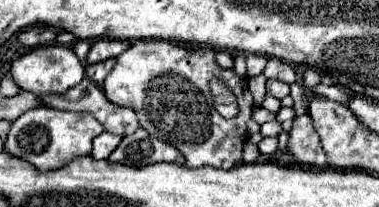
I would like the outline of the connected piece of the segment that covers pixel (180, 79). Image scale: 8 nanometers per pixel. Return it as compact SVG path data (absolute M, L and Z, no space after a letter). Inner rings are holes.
M169 40L133 42L117 56L113 70L103 82L103 92L113 104L133 108L139 114L141 128L151 136L183 152L189 168L231 168L241 160L247 140L245 124L253 112L253 98L247 90L247 80L237 76L233 68L223 70L215 62L215 50L211 48L189 48ZM213 76L231 78L231 90L241 108L237 118L227 120L215 110L209 92L209 78Z

